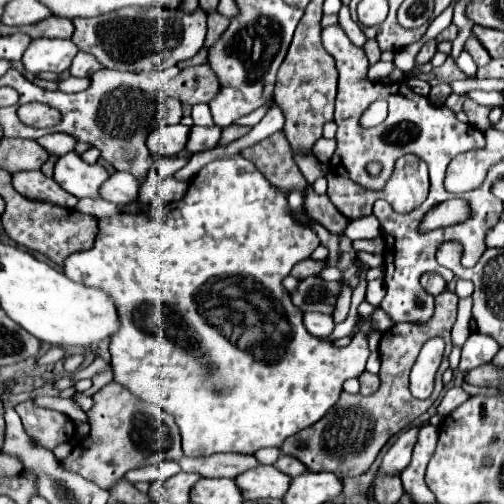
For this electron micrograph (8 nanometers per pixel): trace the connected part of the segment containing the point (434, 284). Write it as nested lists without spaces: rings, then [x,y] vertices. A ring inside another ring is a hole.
[[[428,272],[428,274],[422,276],[422,286],[424,286],[424,290],[426,290],[428,294],[432,294],[432,296],[438,296],[440,292],[446,290],[446,282],[442,280],[442,276],[438,276],[438,274],[434,274],[434,272]]]

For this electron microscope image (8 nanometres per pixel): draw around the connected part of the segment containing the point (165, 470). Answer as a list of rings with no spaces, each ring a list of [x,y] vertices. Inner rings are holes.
[[[164,460],[160,464],[152,464],[152,466],[142,466],[142,468],[134,468],[126,474],[126,478],[134,484],[134,482],[154,482],[154,480],[166,480],[174,474],[180,472],[178,462],[172,460]]]

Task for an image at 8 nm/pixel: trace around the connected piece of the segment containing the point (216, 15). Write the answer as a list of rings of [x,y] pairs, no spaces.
[[[210,12],[208,14],[208,34],[206,34],[206,46],[212,46],[220,34],[228,28],[230,20],[226,16],[222,16],[220,12]]]

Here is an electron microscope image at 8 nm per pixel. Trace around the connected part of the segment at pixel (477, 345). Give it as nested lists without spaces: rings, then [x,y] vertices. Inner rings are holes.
[[[474,332],[468,342],[462,348],[462,360],[460,360],[460,370],[472,370],[480,364],[490,362],[496,352],[500,350],[500,346],[496,344],[496,340],[492,336],[482,336],[478,332]]]

